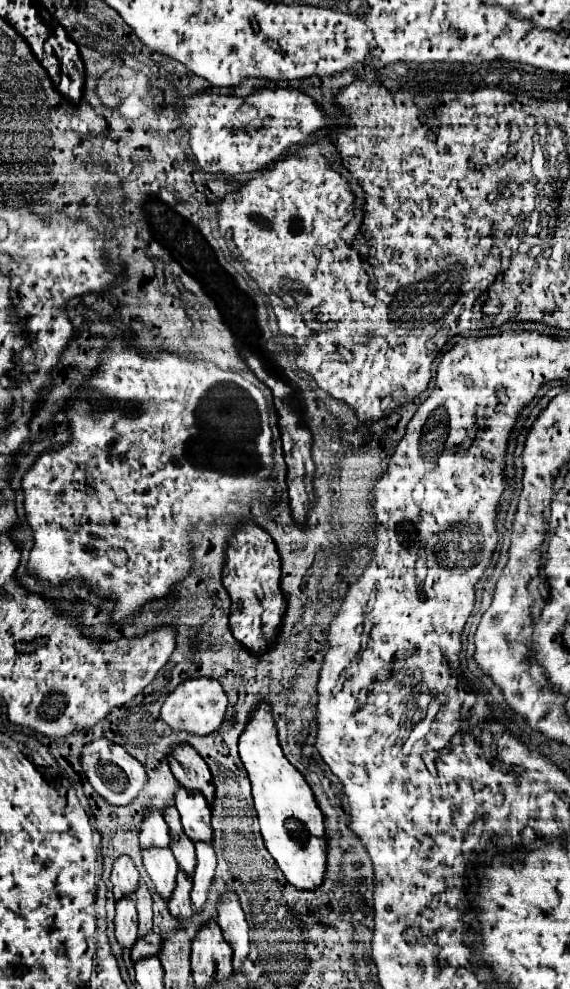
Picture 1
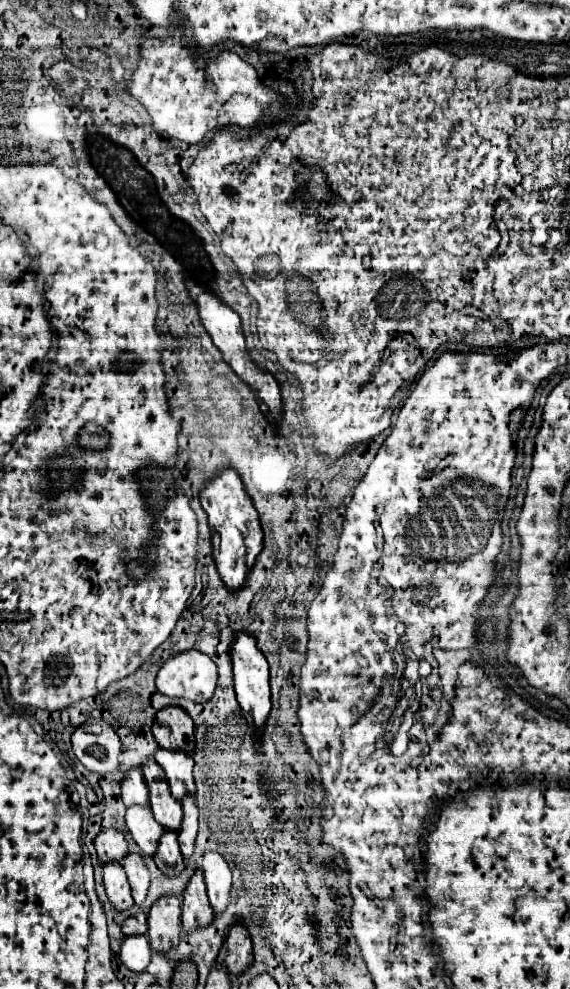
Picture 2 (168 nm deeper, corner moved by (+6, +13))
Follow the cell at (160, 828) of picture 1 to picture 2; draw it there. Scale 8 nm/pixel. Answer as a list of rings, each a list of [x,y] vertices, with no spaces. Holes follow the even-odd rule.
[[[131,768],[125,772],[121,780],[121,800],[125,806],[133,806],[133,804],[149,806],[149,790],[141,768]]]

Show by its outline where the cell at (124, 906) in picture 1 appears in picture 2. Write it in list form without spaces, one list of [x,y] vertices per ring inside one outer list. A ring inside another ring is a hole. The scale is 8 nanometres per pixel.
[[[119,862],[103,864],[103,882],[105,882],[105,890],[107,890],[109,900],[117,910],[127,910],[133,906],[131,888],[129,888],[125,870]]]

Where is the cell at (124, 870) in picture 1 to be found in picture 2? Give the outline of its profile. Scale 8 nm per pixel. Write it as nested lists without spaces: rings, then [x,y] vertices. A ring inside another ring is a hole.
[[[105,828],[95,836],[95,850],[101,864],[105,862],[121,862],[127,854],[127,840],[117,828]]]

